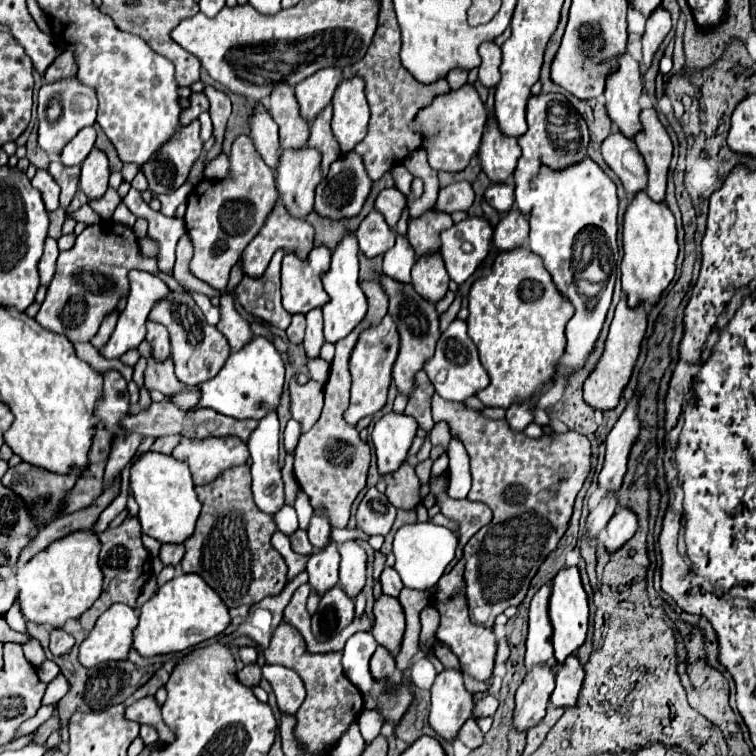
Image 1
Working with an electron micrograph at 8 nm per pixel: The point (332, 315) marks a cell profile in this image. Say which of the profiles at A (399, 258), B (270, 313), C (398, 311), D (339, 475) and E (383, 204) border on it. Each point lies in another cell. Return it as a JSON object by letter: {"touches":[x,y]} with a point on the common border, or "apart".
{"A":"apart","B":"apart","C":"apart","D":{"touches":[362,317]},"E":"apart"}

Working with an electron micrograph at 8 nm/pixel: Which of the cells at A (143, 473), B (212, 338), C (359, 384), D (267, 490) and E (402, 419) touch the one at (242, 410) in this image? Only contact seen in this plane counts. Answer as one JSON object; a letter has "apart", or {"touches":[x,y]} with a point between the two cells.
{"A":"apart","B":{"touches":[218,369]},"C":"apart","D":{"touches":[266,413]},"E":"apart"}

